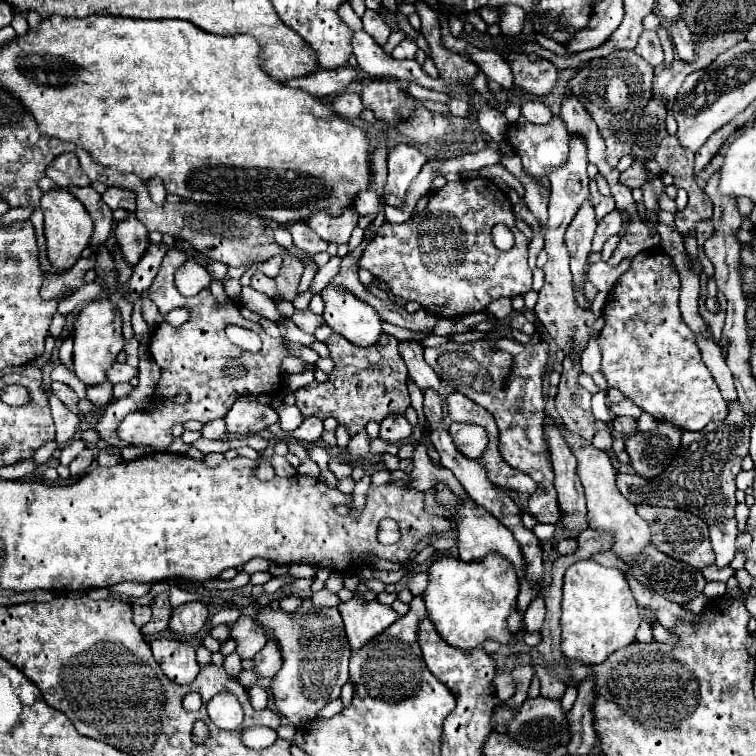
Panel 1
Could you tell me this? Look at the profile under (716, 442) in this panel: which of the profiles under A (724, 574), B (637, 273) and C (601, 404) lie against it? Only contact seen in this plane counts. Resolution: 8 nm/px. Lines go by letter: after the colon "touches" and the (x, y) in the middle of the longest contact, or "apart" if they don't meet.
A: touches (721, 567)
B: touches (708, 422)
C: apart

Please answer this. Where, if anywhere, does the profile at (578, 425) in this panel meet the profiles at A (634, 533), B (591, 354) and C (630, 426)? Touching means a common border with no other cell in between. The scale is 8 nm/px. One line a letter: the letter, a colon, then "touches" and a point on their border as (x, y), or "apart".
A: touches (574, 432)
B: touches (580, 365)
C: apart

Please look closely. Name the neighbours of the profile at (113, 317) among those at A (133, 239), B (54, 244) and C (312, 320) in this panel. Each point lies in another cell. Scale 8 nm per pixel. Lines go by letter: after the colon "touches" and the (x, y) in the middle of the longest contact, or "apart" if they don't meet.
A: apart
B: apart
C: apart

